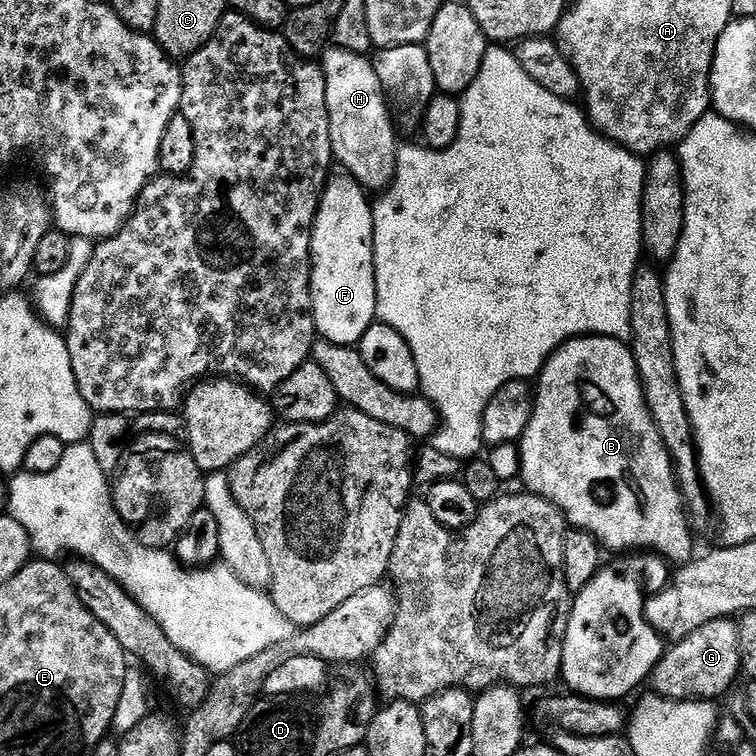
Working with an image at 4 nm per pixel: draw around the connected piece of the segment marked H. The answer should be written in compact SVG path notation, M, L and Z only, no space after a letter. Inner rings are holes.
M329 47L322 56L326 78L326 102L330 118L332 155L345 164L349 175L368 190L384 190L396 179L398 138L390 116L388 95L367 55L345 48Z

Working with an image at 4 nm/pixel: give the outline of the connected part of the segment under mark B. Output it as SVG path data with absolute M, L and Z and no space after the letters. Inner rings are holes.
M577 336L574 340L566 341L544 363L544 369L539 374L538 383L540 385L535 385L534 388L532 417L523 436L518 441L520 450L519 479L524 480L525 486L528 487L525 489L531 495L549 500L563 514L565 521L572 528L580 528L583 532L589 532L609 553L628 552L624 554L632 554L635 548L653 548L654 551L661 552L668 560L687 562L693 559L691 528L693 525L690 523L690 516L686 511L684 496L680 493L680 485L676 483L676 466L672 463L672 455L669 454L668 448L664 445L662 434L644 401L644 386L640 381L636 356L631 347L624 340L616 340L613 336Z

